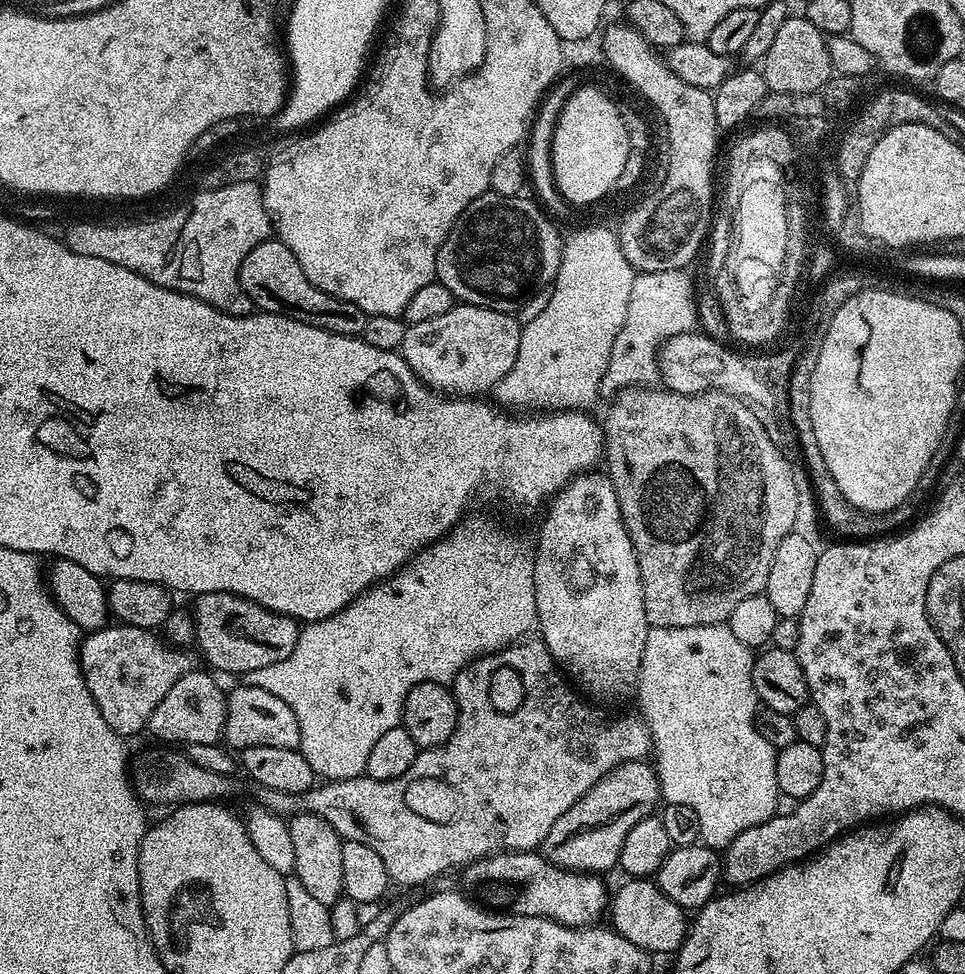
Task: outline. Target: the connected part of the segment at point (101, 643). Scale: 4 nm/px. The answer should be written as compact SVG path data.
M119 622L87 633L81 639L80 669L110 730L125 738L145 731L150 714L154 714L154 706L162 702L170 686L197 667L197 657L184 650L165 642L155 631Z

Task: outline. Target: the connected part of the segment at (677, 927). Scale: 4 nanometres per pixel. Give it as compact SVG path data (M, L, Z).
M628 878L623 881L625 884L620 889L613 891L610 896L610 921L611 927L622 938L626 938L630 942L634 942L634 946L643 948L649 954L657 954L656 952L668 952L675 954L679 948L684 945L684 937L688 935L690 920L685 909L678 906L678 902L674 902L669 898L658 885L648 878Z

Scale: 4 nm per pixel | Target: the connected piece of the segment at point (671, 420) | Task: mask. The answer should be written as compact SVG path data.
M663 386L631 387L616 392L612 401L608 417L602 420L606 464L608 460L606 475L616 491L624 525L636 551L649 625L654 628L685 628L725 623L730 618L730 610L734 610L738 602L763 593L766 578L770 578L770 562L774 562L778 545L782 543L782 538L789 536L797 527L800 496L796 493L796 480L792 477L792 468L788 465L787 458L780 453L779 446L764 429L764 424L760 421L763 419L745 401L725 392L709 390L699 392L696 396L687 396L670 392Z

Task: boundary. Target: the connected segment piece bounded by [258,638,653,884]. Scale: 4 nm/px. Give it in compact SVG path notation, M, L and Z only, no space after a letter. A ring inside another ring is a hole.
M532 639L478 656L456 675L450 684L458 710L454 734L437 748L417 751L406 774L393 780L375 780L367 774L349 780L329 780L317 783L302 796L260 788L259 803L275 816L291 818L302 812L320 816L344 840L366 842L386 862L389 881L397 880L400 884L424 884L451 864L464 866L481 859L499 849L496 847L500 843L513 852L539 849L546 834L550 834L550 826L574 802L583 798L610 770L631 760L645 759L653 746L643 719L635 715L607 716L591 708L596 706L569 683L543 639Z

